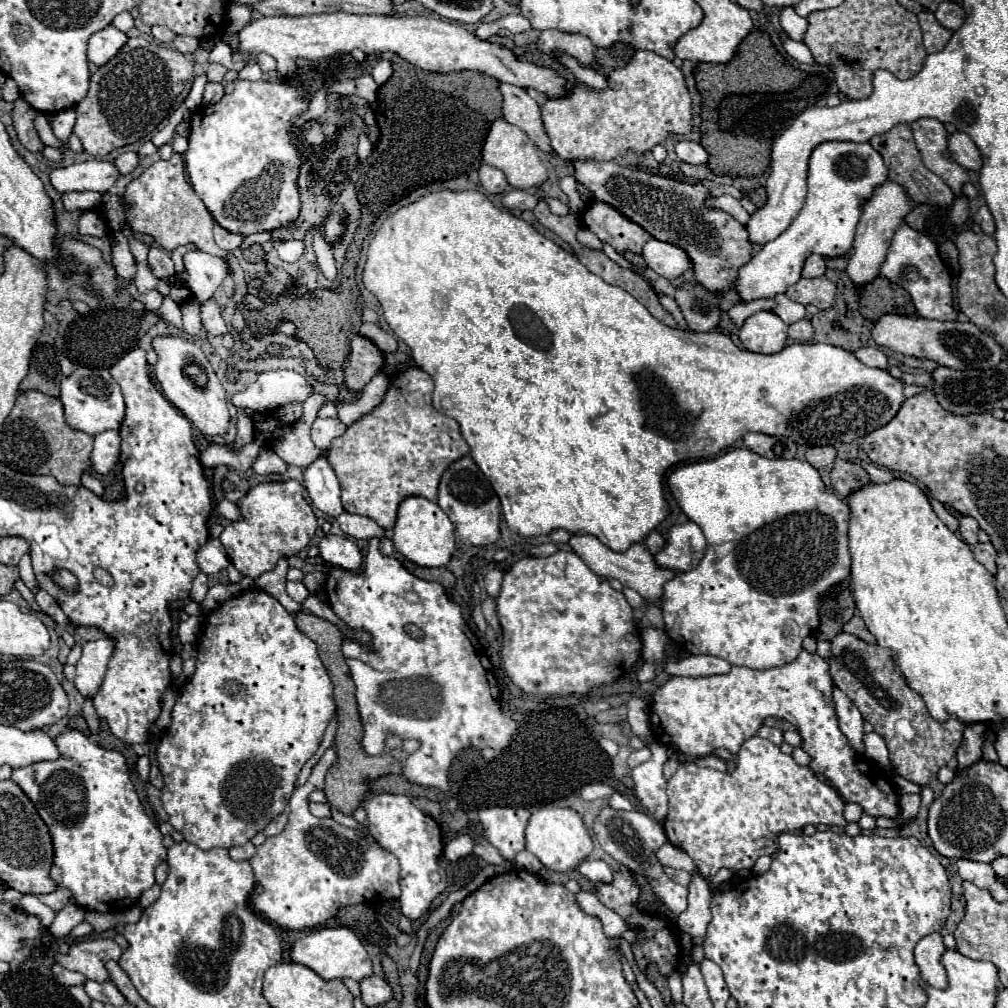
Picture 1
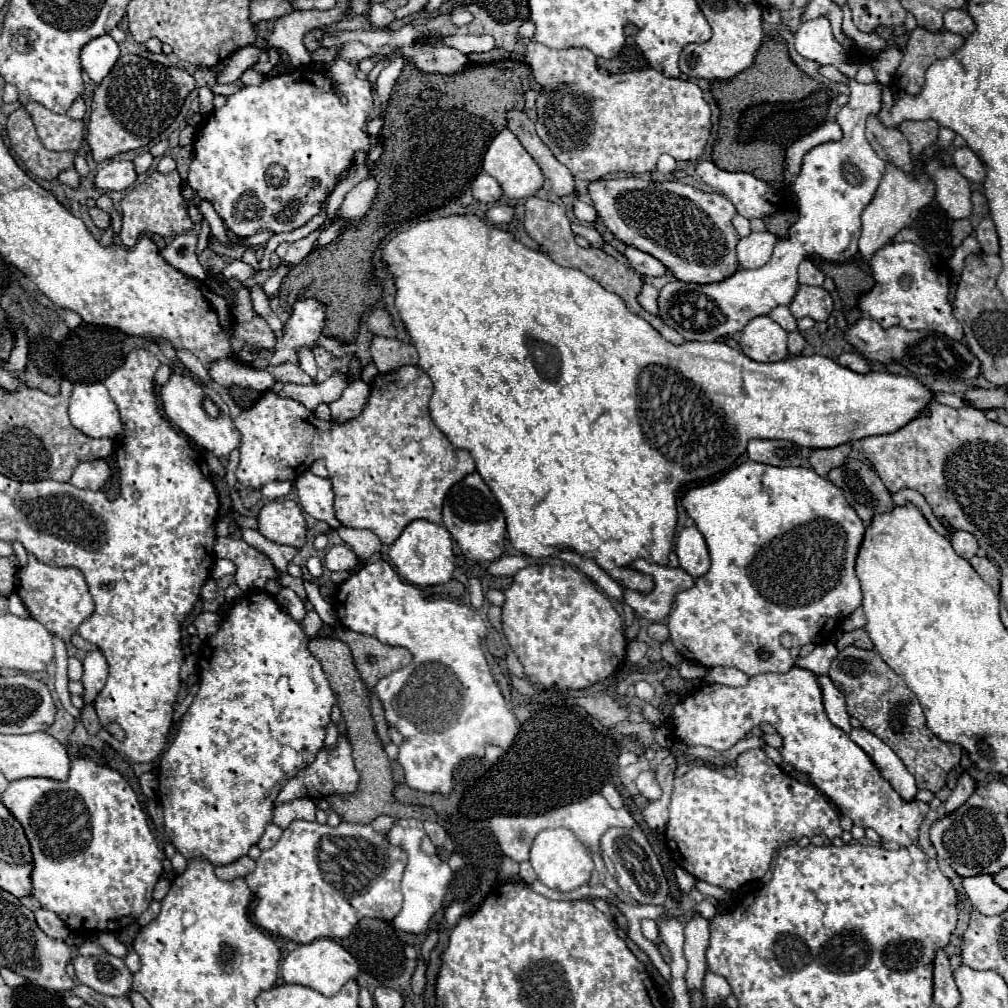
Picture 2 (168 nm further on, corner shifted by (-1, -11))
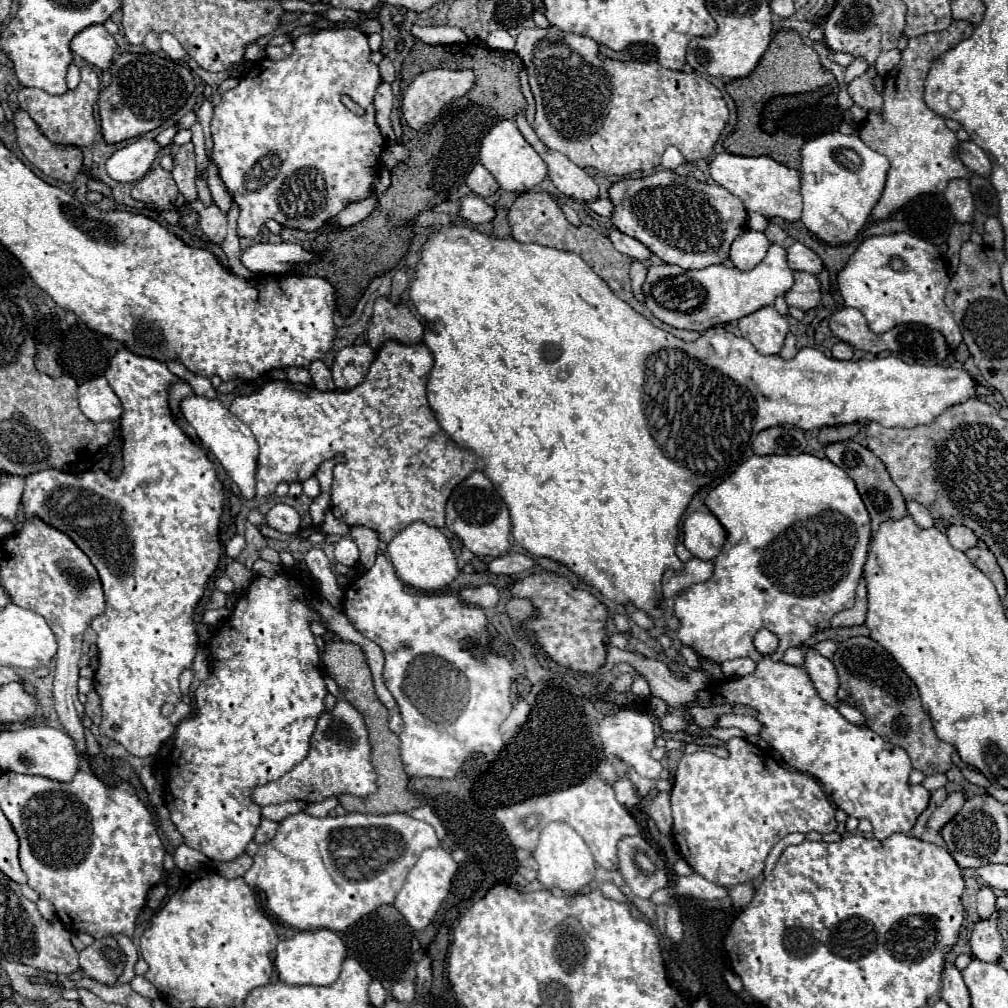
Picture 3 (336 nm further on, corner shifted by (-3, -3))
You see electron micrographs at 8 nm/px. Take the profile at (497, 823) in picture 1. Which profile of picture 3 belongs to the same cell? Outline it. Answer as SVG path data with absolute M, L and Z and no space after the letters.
M589 776L581 784L571 786L567 790L551 792L551 794L545 794L545 796L535 796L535 798L529 798L529 800L521 802L521 804L499 808L495 812L495 816L503 824L511 844L515 848L521 848L521 850L527 850L527 852L535 850L539 832L549 822L553 822L553 820L565 822L573 830L577 830L577 834L591 848L593 858L597 860L597 864L607 868L607 870L613 870L617 866L617 842L623 836L634 836L641 831L635 818L629 814L629 810L623 808L615 800L613 788L605 780L601 780L599 776Z

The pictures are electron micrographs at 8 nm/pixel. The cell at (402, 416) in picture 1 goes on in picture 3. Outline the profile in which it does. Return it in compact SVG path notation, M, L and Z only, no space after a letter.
M387 342L377 350L365 380L349 392L317 392L307 384L277 380L249 396L235 398L229 408L231 414L251 428L259 444L255 474L257 496L273 494L279 482L303 482L307 474L311 474L311 458L335 458L343 454L345 462L335 464L331 486L331 512L337 520L347 526L373 528L381 542L391 542L403 528L417 520L443 528L445 502L451 490L473 470L481 470L483 462L473 450L457 446L435 422L425 390L431 368L433 354L425 344L405 346L399 342Z

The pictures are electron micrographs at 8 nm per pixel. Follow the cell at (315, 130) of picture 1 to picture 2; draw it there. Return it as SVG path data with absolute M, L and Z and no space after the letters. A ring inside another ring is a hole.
M315 28L311 32L305 34L303 42L305 42L305 48L309 50L311 54L311 62L315 64L323 64L323 70L295 70L295 72L289 72L289 74L281 74L281 76L265 76L265 80L259 84L259 86L245 86L241 88L239 92L227 96L227 102L223 108L215 110L211 114L211 118L207 120L207 124L199 130L197 134L197 140L195 140L195 158L189 166L189 184L191 188L195 190L195 194L203 200L209 200L217 214L225 220L225 224L229 226L229 230L233 230L237 236L241 238L247 238L247 236L253 236L253 234L259 234L263 230L271 230L271 232L291 232L295 228L301 228L303 224L307 224L315 214L321 212L321 202L327 200L327 196L331 194L331 190L339 184L339 176L343 170L351 168L353 166L353 158L357 152L369 152L371 148L371 136L363 130L371 112L373 112L373 90L371 90L371 82L369 80L359 80L357 78L357 70L359 70L359 64L357 62L349 62L345 58L339 56L337 48L325 48L321 46L321 38L323 38L323 30L321 28ZM339 94L347 96L347 106L343 106L339 102Z

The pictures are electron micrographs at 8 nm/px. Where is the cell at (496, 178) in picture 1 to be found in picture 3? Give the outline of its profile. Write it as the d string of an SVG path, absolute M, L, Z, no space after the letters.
M475 164L475 168L469 172L465 182L467 182L467 186L471 188L473 194L483 196L483 198L493 196L499 190L497 180L493 178L493 174L483 164Z

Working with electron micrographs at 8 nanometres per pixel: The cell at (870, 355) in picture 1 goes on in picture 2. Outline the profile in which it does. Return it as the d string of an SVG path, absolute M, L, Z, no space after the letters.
M845 352L845 354L841 354L841 356L837 358L837 362L839 362L841 366L845 366L845 368L851 368L851 370L855 370L855 372L861 372L861 374L869 372L869 366L867 366L865 358L863 358L861 354L857 354L857 352Z

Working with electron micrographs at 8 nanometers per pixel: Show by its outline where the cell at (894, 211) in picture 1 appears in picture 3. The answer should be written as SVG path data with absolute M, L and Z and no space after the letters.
M955 20L943 32L923 34L911 38L907 48L903 50L901 62L885 76L885 90L883 90L883 112L875 114L869 112L867 122L861 128L861 140L877 150L879 154L887 156L891 168L887 172L885 190L871 210L871 222L887 220L899 208L903 208L913 196L919 194L937 194L945 192L947 182L953 178L969 178L971 170L959 160L957 146L959 140L955 132L945 126L945 118L933 112L923 102L923 82L929 72L933 58L951 50L961 40L969 38L973 32L973 24L965 20Z

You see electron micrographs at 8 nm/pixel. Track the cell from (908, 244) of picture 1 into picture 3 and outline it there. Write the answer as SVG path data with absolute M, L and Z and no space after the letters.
M905 232L865 238L837 280L845 306L861 310L875 334L883 334L897 324L915 322L943 332L953 348L959 346L959 326L943 302L949 284L947 266L937 248L923 238Z

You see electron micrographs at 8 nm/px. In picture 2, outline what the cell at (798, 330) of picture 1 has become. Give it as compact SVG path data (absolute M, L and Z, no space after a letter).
M789 332L789 356L801 354L803 346L805 346L805 338L801 336L801 332Z

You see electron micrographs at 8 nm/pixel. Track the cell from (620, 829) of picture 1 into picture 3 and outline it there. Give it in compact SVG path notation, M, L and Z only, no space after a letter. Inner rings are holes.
M625 836L623 840L619 840L617 856L619 872L635 896L651 898L655 890L667 886L665 864L643 836ZM643 858L651 866L645 866L641 862Z

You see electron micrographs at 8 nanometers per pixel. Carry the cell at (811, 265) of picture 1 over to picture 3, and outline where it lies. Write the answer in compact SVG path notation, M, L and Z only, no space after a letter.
M795 242L787 248L787 260L791 270L801 270L809 274L819 274L823 270L823 262L819 260L819 256L801 242Z

